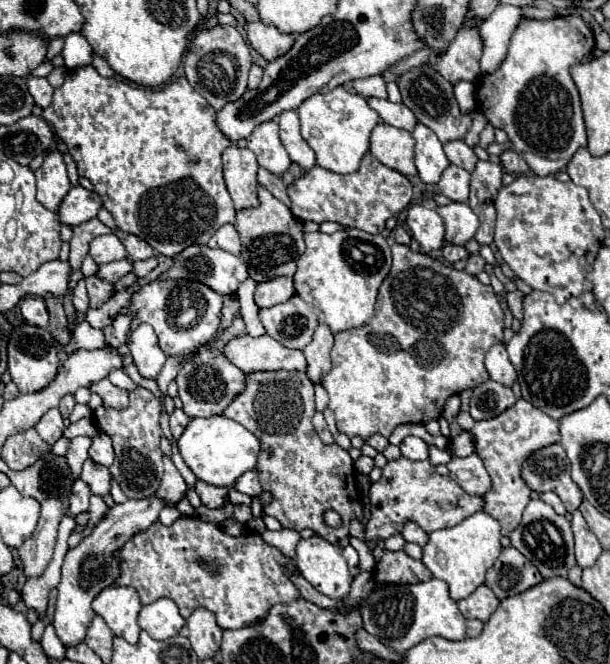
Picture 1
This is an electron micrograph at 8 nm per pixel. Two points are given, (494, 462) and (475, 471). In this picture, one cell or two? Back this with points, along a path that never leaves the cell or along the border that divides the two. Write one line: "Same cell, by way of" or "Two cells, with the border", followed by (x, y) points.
Two cells, with the border (475, 452), (483, 459), (483, 464), (492, 482), (491, 490), (483, 497)

